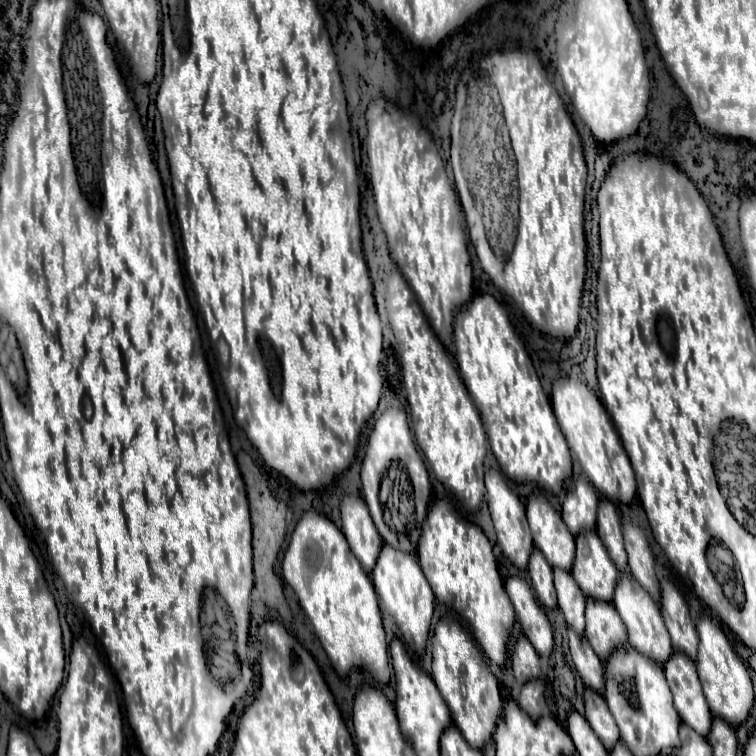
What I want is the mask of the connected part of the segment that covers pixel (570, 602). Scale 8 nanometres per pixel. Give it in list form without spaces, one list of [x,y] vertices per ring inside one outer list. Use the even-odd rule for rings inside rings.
[[[558,568],[554,570],[554,588],[558,594],[558,608],[564,614],[566,626],[572,628],[580,638],[584,636],[584,606],[586,598],[576,588],[576,582],[572,580],[570,572],[560,572]]]

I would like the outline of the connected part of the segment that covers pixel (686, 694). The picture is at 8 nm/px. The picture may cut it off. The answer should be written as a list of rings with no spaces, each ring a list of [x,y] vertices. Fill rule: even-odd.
[[[674,652],[668,664],[664,664],[664,672],[674,698],[674,708],[678,710],[682,722],[688,724],[702,738],[706,738],[710,732],[712,714],[708,712],[694,662],[688,660],[688,656],[680,656],[680,652]]]

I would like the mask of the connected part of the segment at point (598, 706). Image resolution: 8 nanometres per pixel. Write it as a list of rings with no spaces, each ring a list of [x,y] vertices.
[[[590,688],[584,692],[584,704],[586,704],[586,720],[604,744],[606,750],[612,750],[614,744],[620,740],[620,730],[616,728],[616,722],[612,720],[612,714],[608,712],[608,706],[604,704],[604,698]]]

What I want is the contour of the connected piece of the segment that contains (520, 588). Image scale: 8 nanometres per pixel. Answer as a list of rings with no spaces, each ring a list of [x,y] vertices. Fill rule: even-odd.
[[[518,576],[506,578],[504,588],[516,610],[516,618],[522,626],[524,636],[530,640],[530,644],[534,646],[534,650],[540,656],[550,654],[552,646],[554,646],[552,626],[550,626],[544,610],[540,608],[536,596],[532,596],[532,588]]]

